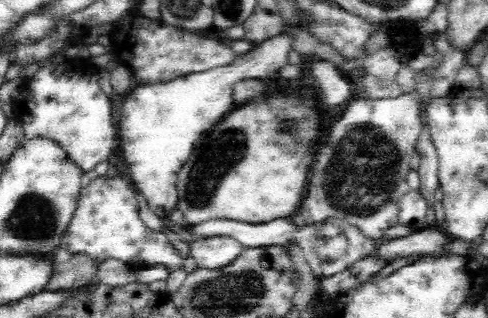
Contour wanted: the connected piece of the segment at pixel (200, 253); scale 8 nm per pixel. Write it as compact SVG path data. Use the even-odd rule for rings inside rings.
M205 236L193 240L189 256L195 260L198 268L219 269L233 263L244 247L231 236Z

